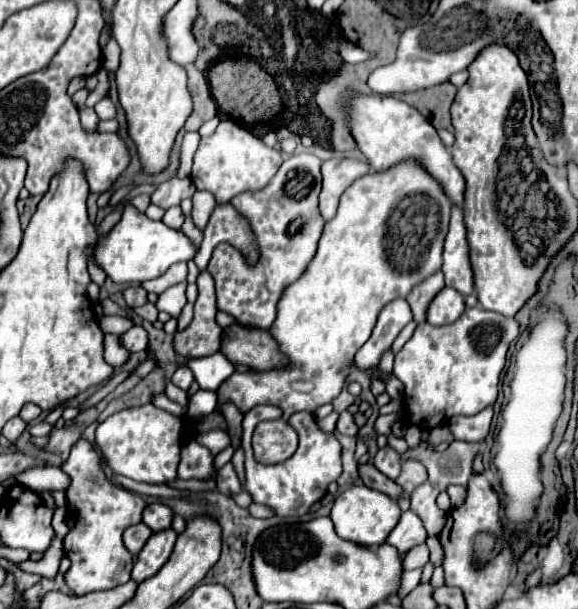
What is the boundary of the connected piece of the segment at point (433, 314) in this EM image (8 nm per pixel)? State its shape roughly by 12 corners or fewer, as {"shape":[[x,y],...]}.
{"shape":[[444,288],[430,304],[426,320],[452,324],[466,310],[464,296]]}

